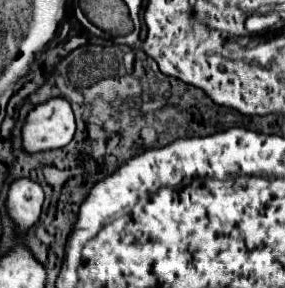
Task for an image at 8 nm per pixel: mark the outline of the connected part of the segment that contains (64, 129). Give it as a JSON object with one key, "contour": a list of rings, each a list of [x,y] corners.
{"contour":[[[49,98],[27,114],[21,128],[21,146],[27,154],[63,148],[71,142],[73,134],[75,118],[71,104],[65,98]]]}

